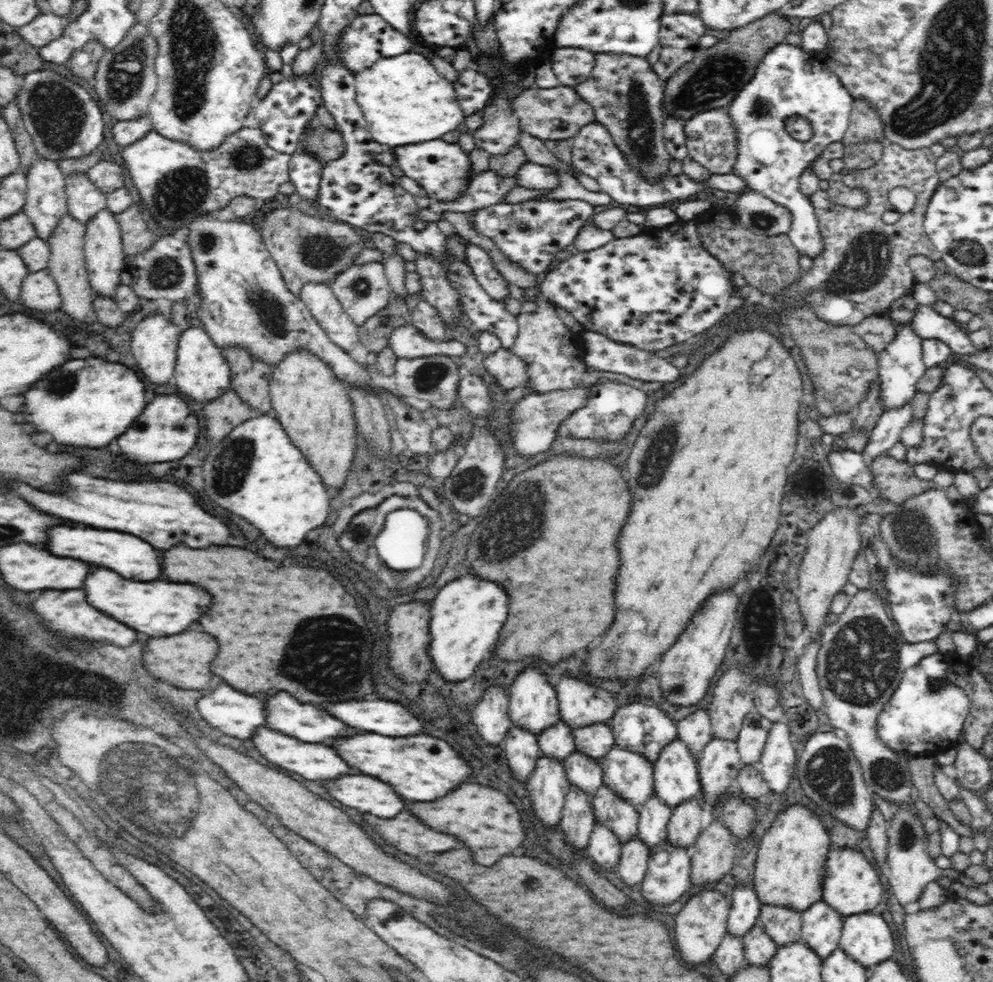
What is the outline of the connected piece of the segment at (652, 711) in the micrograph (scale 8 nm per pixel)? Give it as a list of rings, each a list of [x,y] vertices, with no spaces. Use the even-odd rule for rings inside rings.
[[[634,702],[626,706],[619,705],[609,724],[616,745],[630,751],[642,752],[642,755],[646,755],[652,762],[657,759],[662,748],[678,736],[676,722],[672,722],[672,718],[666,712],[662,712],[658,706],[648,706],[642,702]]]

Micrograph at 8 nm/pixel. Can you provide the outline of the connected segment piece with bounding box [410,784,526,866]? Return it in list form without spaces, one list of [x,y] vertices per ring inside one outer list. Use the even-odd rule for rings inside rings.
[[[470,784],[470,788],[462,788],[458,796],[450,796],[450,800],[442,800],[442,804],[414,804],[410,808],[418,808],[418,812],[422,812],[422,816],[434,824],[434,828],[462,836],[462,842],[474,852],[474,856],[478,856],[478,864],[482,866],[492,866],[502,856],[520,848],[526,840],[526,828],[518,808],[508,800],[504,792],[488,786]]]

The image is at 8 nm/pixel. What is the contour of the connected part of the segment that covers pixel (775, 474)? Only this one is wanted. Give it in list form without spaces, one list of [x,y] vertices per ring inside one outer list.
[[[738,330],[738,332],[734,332],[716,352],[722,352],[722,354],[712,354],[708,360],[704,360],[702,364],[700,364],[700,368],[696,370],[696,372],[692,372],[692,376],[688,376],[686,380],[684,380],[684,384],[680,386],[680,388],[676,388],[676,390],[672,390],[666,398],[660,398],[658,402],[656,402],[656,408],[654,408],[654,412],[650,414],[650,418],[648,418],[648,422],[646,422],[646,426],[640,430],[640,434],[638,434],[638,440],[636,440],[636,444],[634,444],[634,450],[632,450],[632,454],[630,454],[630,458],[628,458],[628,472],[630,472],[630,484],[634,484],[634,488],[638,488],[638,512],[634,512],[634,520],[630,520],[630,528],[626,528],[626,536],[622,536],[622,556],[626,556],[626,568],[622,568],[622,592],[618,592],[618,600],[622,600],[622,612],[618,614],[618,620],[614,622],[614,626],[612,626],[612,630],[608,632],[608,638],[604,638],[602,640],[602,644],[600,646],[596,646],[596,648],[592,648],[590,650],[590,654],[592,656],[588,656],[588,662],[586,662],[586,668],[582,670],[582,672],[586,672],[586,676],[594,676],[594,678],[606,680],[610,678],[611,680],[618,680],[619,682],[624,682],[628,678],[634,678],[634,676],[642,677],[644,674],[651,672],[655,669],[659,660],[656,660],[656,656],[658,654],[662,654],[662,652],[666,652],[668,648],[672,648],[672,644],[674,644],[674,640],[684,632],[684,624],[688,624],[690,620],[690,616],[694,616],[694,608],[698,608],[698,604],[702,604],[702,596],[706,596],[706,592],[710,592],[710,588],[714,588],[714,584],[722,584],[722,580],[728,580],[724,586],[720,586],[720,588],[732,588],[734,584],[739,585],[740,580],[744,580],[746,574],[752,572],[752,569],[757,567],[761,556],[765,553],[765,550],[768,548],[776,529],[779,527],[778,516],[780,514],[780,502],[782,502],[782,496],[784,496],[784,486],[786,486],[786,480],[788,480],[788,472],[786,472],[786,468],[790,466],[790,462],[794,460],[794,452],[796,452],[796,442],[798,442],[798,410],[800,410],[800,400],[802,400],[802,390],[804,390],[804,384],[802,384],[802,376],[800,376],[800,370],[798,370],[798,366],[796,366],[796,362],[794,362],[794,358],[790,356],[790,352],[782,346],[782,342],[776,338],[776,336],[772,336],[770,332],[766,332],[766,330]]]

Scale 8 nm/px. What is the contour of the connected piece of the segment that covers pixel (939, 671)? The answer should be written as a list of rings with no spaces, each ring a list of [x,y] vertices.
[[[937,652],[922,658],[918,664],[905,671],[898,688],[877,719],[875,734],[886,747],[908,756],[926,752],[936,755],[956,747],[971,705],[966,691],[955,684],[944,684],[942,688],[931,686],[934,679],[943,679],[946,668],[948,665],[943,663],[942,656]]]

